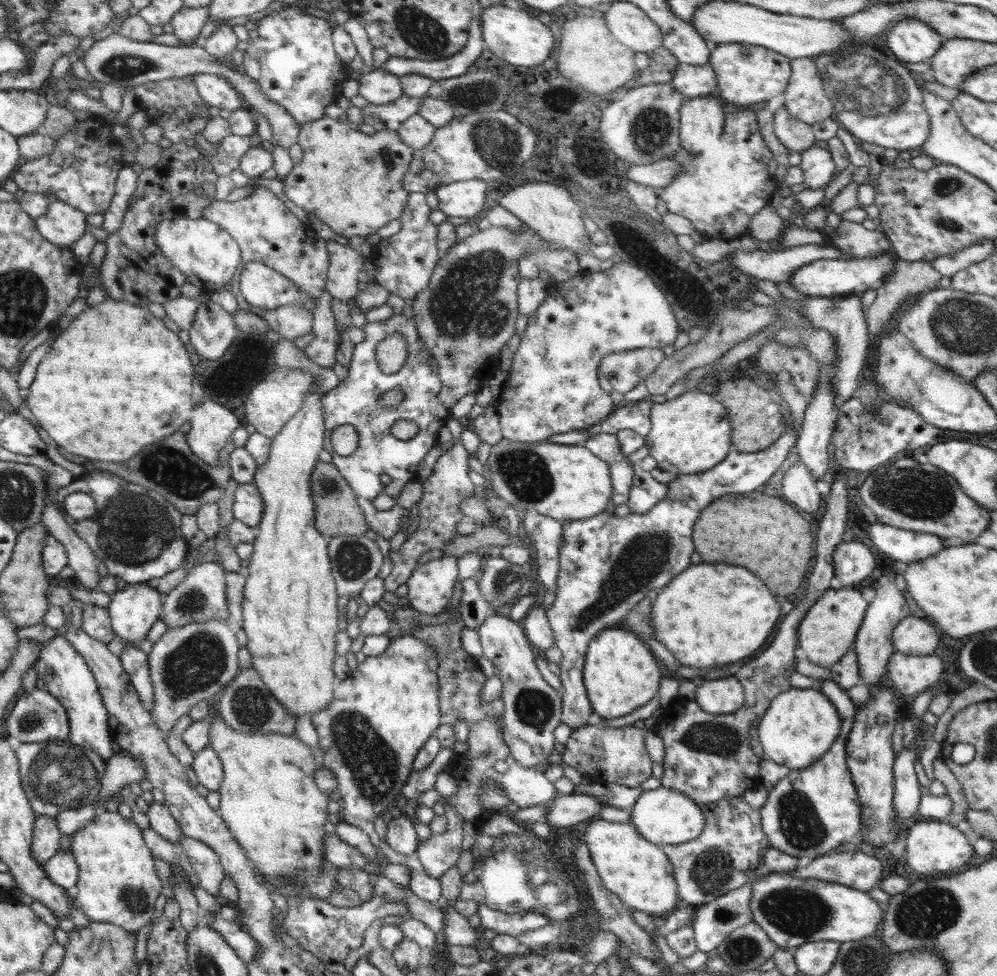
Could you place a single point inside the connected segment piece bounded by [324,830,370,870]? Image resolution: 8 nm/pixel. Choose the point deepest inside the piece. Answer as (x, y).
(339, 854)

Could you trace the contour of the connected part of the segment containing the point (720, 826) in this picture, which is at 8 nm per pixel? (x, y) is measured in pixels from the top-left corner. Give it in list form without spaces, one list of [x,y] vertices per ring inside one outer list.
[[[741,796],[721,798],[709,802],[704,807],[705,825],[702,832],[694,840],[680,844],[661,844],[660,848],[668,856],[674,869],[674,879],[678,886],[679,901],[683,905],[704,905],[713,902],[719,896],[734,891],[745,885],[752,885],[758,878],[770,873],[762,864],[764,850],[770,847],[762,828],[759,809],[753,809]]]

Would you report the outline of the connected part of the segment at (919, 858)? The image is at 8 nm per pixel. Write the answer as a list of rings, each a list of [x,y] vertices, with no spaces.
[[[914,819],[905,829],[906,855],[908,866],[919,874],[962,872],[974,855],[966,835],[946,821],[924,821]]]

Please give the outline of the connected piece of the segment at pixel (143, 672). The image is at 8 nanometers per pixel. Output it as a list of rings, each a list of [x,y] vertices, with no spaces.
[[[123,641],[122,644],[123,651],[119,657],[123,669],[130,675],[132,686],[139,694],[143,707],[150,713],[153,710],[155,698],[153,697],[153,684],[149,673],[147,655],[136,648],[137,642]]]

